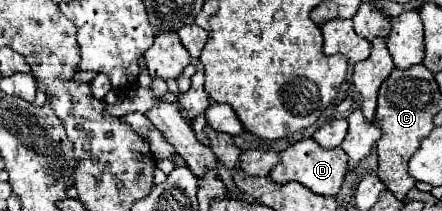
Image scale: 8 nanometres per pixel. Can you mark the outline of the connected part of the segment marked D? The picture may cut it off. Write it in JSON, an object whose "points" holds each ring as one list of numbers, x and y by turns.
{"points":[[302,139,294,145,290,145,288,149,280,151,280,163,272,167,268,177,276,185,284,185,288,181,298,181,300,185,304,185,312,193,336,195,340,191,344,175,346,175,346,161,348,161,348,155,344,155,344,151,340,147,324,149,314,139]]}

